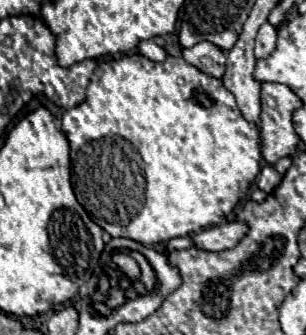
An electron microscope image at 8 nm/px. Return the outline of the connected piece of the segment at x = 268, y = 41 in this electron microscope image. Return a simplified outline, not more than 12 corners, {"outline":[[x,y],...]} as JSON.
{"outline":[[265,22],[255,38],[255,58],[267,58],[277,28]]}

